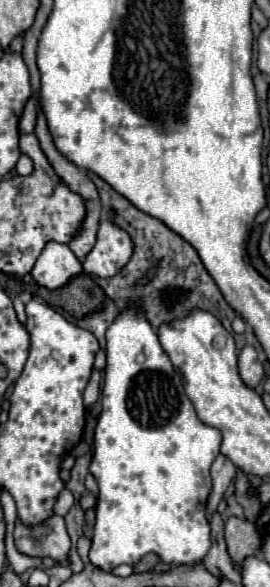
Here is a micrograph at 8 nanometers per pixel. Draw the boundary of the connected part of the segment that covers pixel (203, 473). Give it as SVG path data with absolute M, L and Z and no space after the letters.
M134 299L114 319L106 331L106 375L102 389L102 413L94 435L94 455L90 473L100 493L96 501L96 525L90 561L110 571L122 563L136 565L146 553L156 553L166 565L196 565L210 549L210 523L206 519L206 499L212 489L210 465L220 455L222 433L204 425L184 393L180 373L164 353L156 331L146 321L142 301Z

